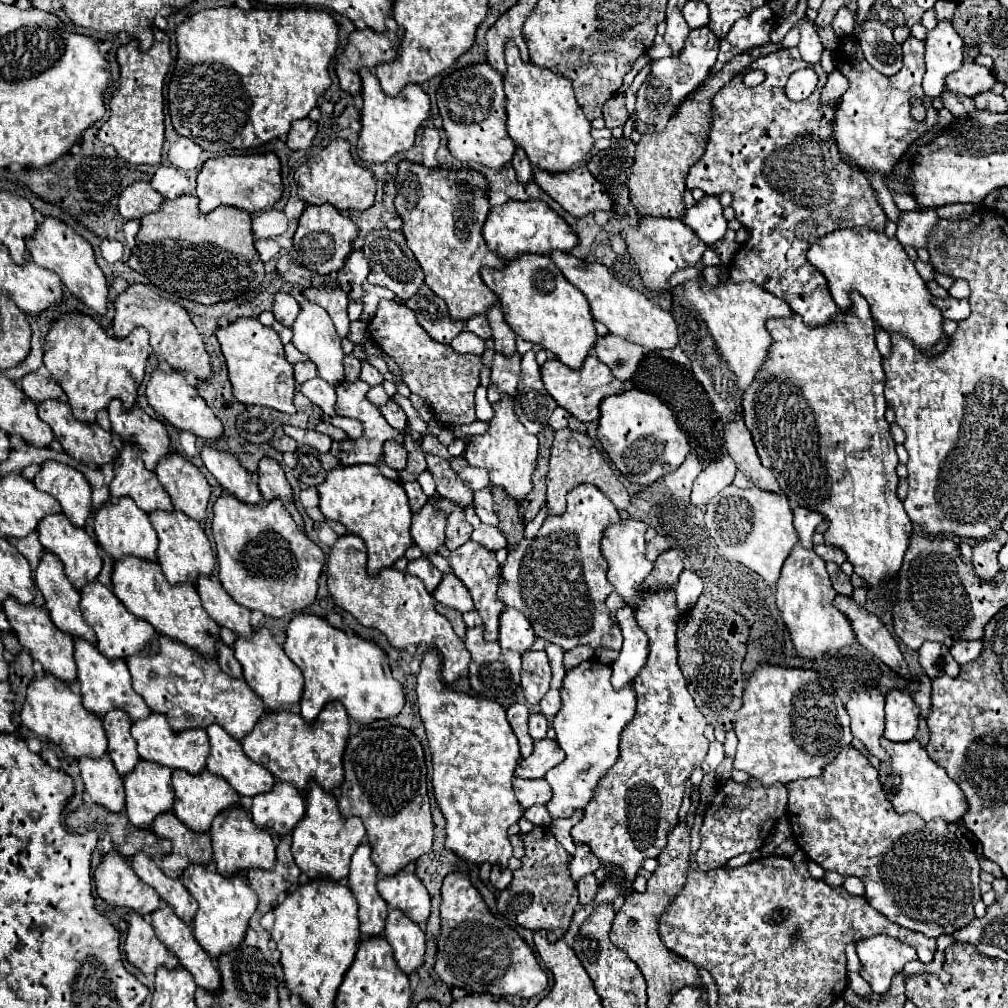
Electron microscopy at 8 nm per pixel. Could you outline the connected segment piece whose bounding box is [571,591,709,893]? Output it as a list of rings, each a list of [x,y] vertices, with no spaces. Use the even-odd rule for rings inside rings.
[[[651,591],[651,597],[635,613],[637,625],[649,639],[649,659],[633,683],[637,713],[627,725],[627,731],[623,731],[617,763],[601,779],[601,787],[585,807],[583,819],[571,829],[573,843],[589,845],[601,865],[623,869],[629,893],[635,893],[631,885],[643,861],[661,855],[669,831],[679,823],[677,813],[681,809],[685,781],[693,769],[701,767],[709,749],[709,741],[703,735],[707,727],[705,717],[695,707],[677,665],[675,631],[679,615],[675,595],[673,591]]]

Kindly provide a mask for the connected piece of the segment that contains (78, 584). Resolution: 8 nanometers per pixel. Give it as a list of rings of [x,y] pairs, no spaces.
[[[63,513],[45,515],[39,523],[39,541],[45,549],[59,555],[59,559],[63,561],[63,567],[65,567],[65,575],[75,585],[75,589],[81,589],[85,583],[97,579],[97,575],[103,567],[103,561],[99,557],[99,543],[85,527],[75,527],[67,515],[63,515]]]

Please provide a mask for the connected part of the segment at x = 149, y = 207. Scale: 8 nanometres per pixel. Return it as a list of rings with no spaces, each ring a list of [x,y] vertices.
[[[137,181],[129,185],[119,197],[119,213],[125,219],[141,219],[147,213],[161,209],[165,197],[157,193],[149,181]]]

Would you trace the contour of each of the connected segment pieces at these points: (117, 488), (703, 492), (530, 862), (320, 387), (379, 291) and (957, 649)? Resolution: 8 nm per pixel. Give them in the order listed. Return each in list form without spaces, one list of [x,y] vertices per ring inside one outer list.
[[[125,441],[115,463],[115,477],[109,485],[113,497],[131,497],[145,513],[153,509],[173,509],[169,493],[163,489],[153,471],[149,471],[135,443]]]
[[[723,455],[719,461],[707,465],[701,475],[695,479],[693,493],[691,493],[691,505],[697,509],[705,509],[707,503],[727,485],[733,483],[733,477],[737,473],[737,467],[729,455]]]
[[[535,827],[531,833],[523,833],[525,841],[525,855],[521,869],[513,871],[513,881],[505,891],[501,891],[497,899],[497,909],[509,921],[531,929],[541,931],[545,929],[551,941],[561,939],[571,923],[577,899],[577,887],[571,883],[571,875],[567,871],[569,853],[563,845],[553,837],[549,827]]]
[[[315,377],[315,379],[309,379],[301,385],[301,393],[305,397],[309,397],[315,405],[319,405],[329,417],[337,416],[335,412],[335,401],[337,401],[337,395],[335,395],[335,389],[325,383],[323,379]]]
[[[369,281],[363,285],[363,289],[365,289],[365,293],[363,293],[363,315],[361,315],[363,321],[369,321],[375,315],[381,299],[395,299],[395,295],[391,295],[391,291],[387,291],[385,287],[379,287],[379,285],[371,285]]]
[[[963,641],[963,643],[955,643],[955,647],[951,647],[951,655],[955,657],[955,661],[959,665],[973,663],[975,659],[979,659],[981,651],[983,651],[981,641]]]

